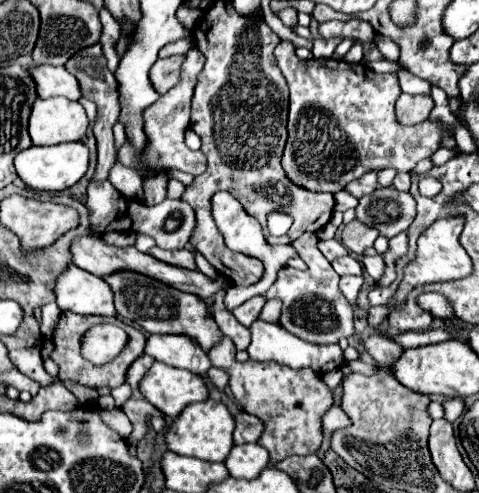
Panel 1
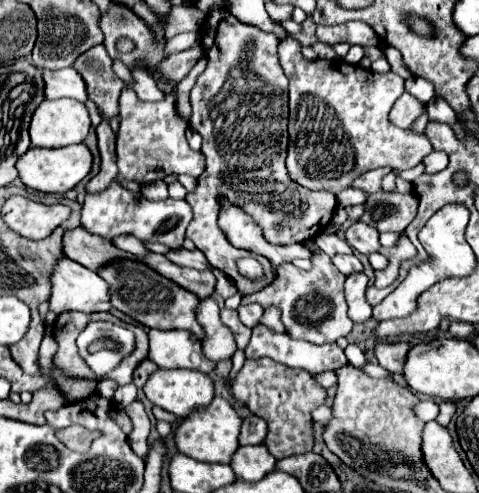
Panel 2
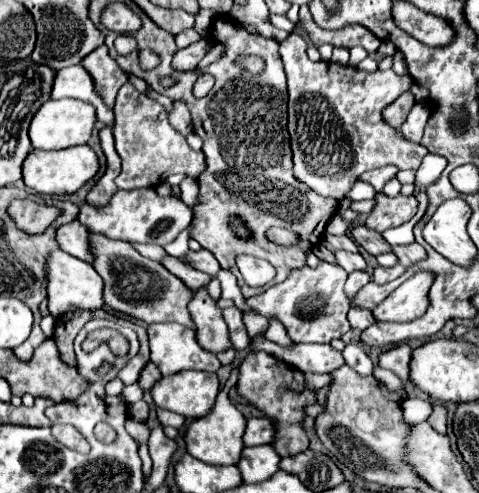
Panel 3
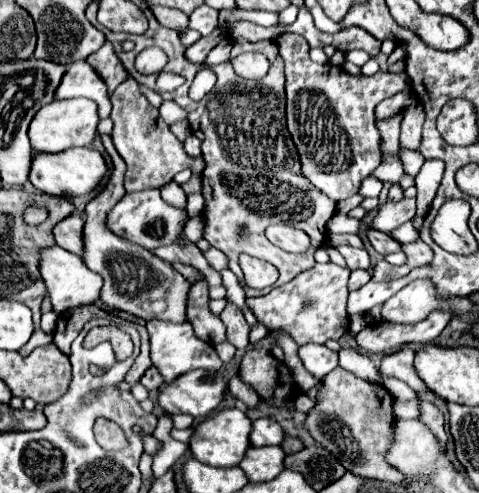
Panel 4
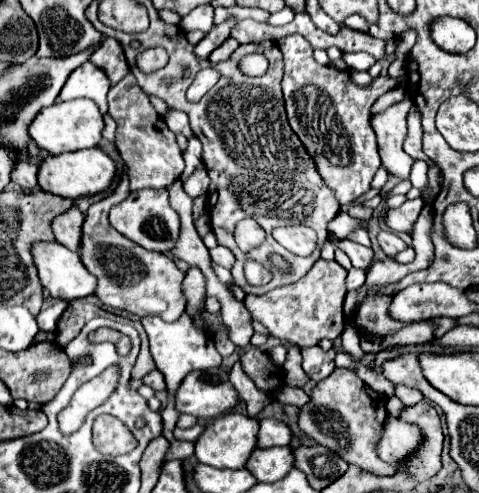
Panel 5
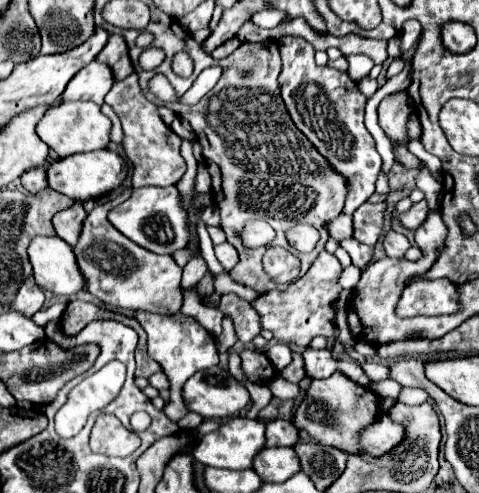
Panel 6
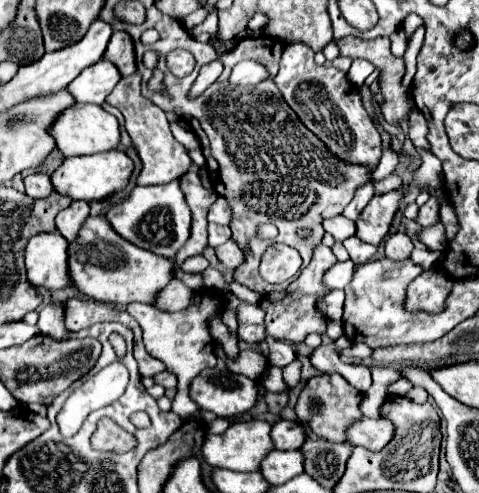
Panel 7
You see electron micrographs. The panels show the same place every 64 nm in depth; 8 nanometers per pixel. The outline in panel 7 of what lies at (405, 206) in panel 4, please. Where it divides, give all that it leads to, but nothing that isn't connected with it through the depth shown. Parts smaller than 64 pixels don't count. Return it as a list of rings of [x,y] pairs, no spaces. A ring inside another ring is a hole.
[[[430,196],[430,200],[420,208],[420,216],[418,216],[418,224],[422,224],[424,228],[438,224],[440,222],[440,202],[436,196]]]

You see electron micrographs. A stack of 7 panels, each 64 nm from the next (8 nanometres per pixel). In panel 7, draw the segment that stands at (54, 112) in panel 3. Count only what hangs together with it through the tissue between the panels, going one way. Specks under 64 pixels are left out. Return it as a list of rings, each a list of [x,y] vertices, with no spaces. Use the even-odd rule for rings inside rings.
[[[74,104],[64,110],[54,126],[50,128],[52,136],[56,138],[58,148],[64,156],[88,156],[106,150],[114,150],[120,146],[120,124],[116,116],[106,112],[102,106],[96,104]]]

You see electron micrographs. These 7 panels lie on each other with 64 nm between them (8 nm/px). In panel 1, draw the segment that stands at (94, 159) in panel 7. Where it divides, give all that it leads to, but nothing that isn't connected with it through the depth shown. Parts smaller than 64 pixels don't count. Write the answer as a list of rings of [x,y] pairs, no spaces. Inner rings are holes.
[[[66,142],[56,146],[30,146],[14,160],[16,172],[20,180],[34,188],[44,192],[60,192],[70,186],[74,186],[88,170],[88,148],[82,142]]]

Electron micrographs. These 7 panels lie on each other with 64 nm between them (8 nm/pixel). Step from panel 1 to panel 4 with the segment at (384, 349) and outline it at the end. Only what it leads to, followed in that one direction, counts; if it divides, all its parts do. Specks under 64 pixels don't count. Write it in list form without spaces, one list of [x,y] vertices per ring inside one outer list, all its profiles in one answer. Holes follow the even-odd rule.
[[[404,348],[396,354],[384,356],[382,364],[380,364],[380,374],[382,376],[390,376],[390,378],[398,378],[402,382],[406,382],[410,388],[414,388],[420,394],[430,394],[428,388],[424,388],[424,382],[420,380],[420,376],[416,376],[416,368],[414,368],[414,350],[412,348]]]

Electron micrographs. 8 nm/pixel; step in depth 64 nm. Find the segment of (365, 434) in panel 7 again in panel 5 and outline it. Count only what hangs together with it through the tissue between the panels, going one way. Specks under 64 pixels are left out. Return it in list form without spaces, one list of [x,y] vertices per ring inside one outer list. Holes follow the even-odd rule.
[[[390,416],[384,422],[384,432],[380,434],[376,452],[384,462],[396,466],[400,460],[412,454],[420,446],[420,442],[422,442],[422,434],[414,424]]]

